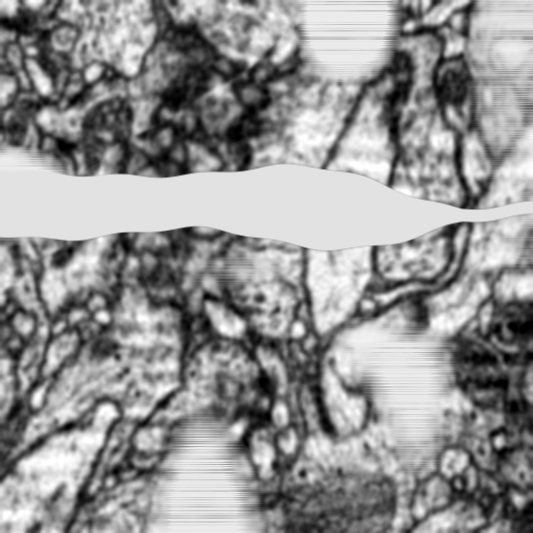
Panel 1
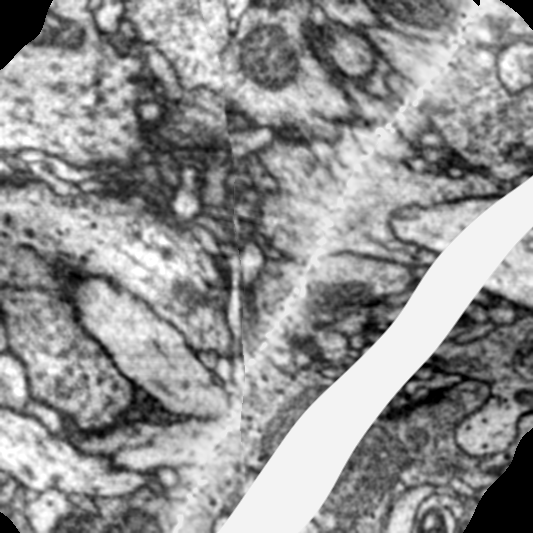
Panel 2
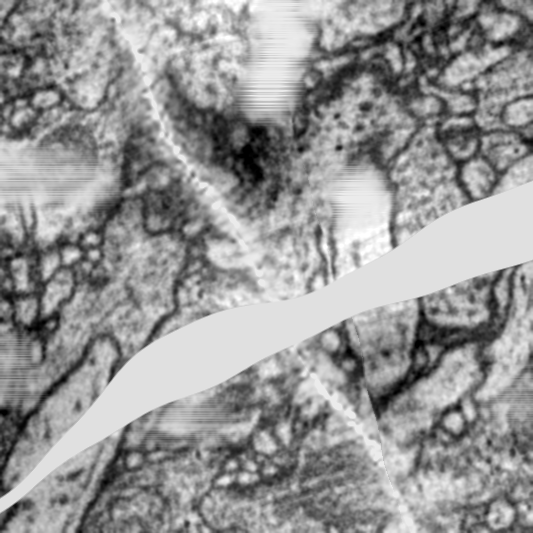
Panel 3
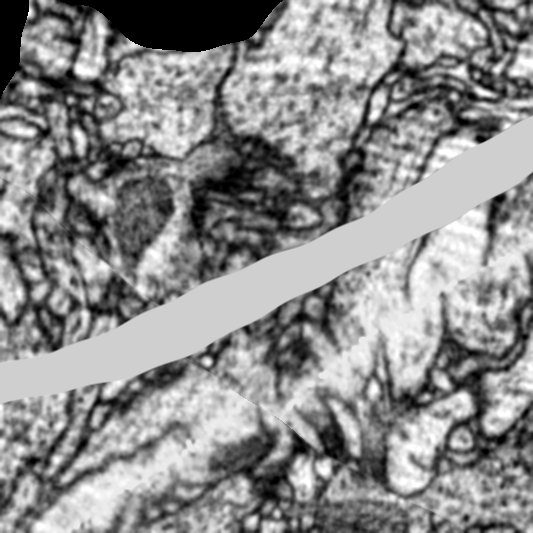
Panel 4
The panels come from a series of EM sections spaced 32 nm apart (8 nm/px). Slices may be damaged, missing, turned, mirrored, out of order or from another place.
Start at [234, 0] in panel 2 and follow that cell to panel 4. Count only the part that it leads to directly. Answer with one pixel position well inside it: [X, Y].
[130, 150]

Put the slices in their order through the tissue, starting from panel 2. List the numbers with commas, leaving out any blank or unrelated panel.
2, 3, 1, 4

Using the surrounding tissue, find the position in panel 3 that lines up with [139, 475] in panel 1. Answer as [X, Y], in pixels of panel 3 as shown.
[162, 457]

